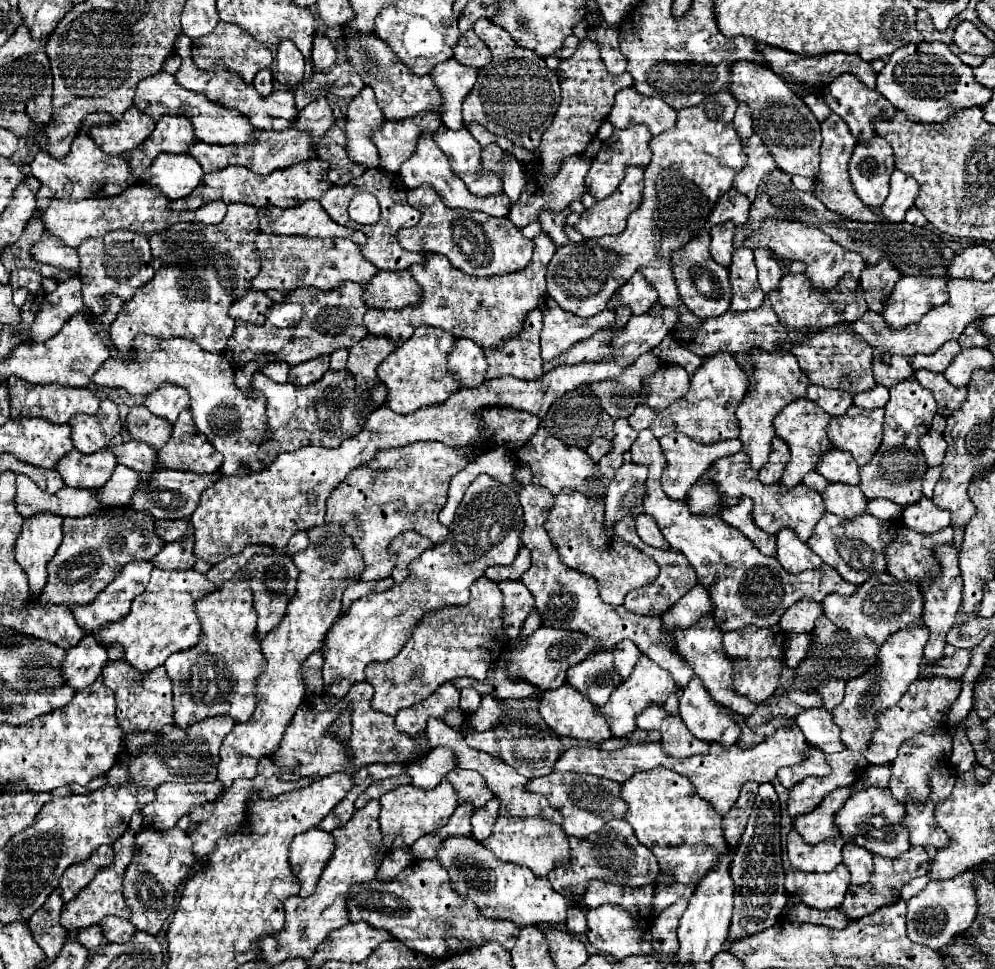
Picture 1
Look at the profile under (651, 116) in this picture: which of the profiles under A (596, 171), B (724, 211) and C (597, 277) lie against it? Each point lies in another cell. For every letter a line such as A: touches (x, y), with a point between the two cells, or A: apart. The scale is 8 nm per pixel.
A: touches (637, 123)
B: apart
C: touches (668, 128)

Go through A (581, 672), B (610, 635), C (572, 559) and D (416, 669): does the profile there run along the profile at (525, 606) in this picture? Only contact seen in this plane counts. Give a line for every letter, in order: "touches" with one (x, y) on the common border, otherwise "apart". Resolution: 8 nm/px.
A: apart
B: touches (529, 592)
C: apart
D: touches (502, 613)

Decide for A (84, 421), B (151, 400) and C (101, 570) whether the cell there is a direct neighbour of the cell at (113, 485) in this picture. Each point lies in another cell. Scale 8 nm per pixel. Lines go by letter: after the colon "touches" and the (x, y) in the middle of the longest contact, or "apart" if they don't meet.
A: apart
B: apart
C: touches (116, 505)

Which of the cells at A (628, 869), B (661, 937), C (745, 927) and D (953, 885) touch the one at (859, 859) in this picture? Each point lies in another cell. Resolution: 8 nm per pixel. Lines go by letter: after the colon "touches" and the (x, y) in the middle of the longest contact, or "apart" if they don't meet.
A: apart
B: apart
C: apart
D: apart

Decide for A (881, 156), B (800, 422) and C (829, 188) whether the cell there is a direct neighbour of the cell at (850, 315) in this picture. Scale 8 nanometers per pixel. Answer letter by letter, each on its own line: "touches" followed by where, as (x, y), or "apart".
A: apart
B: apart
C: apart

